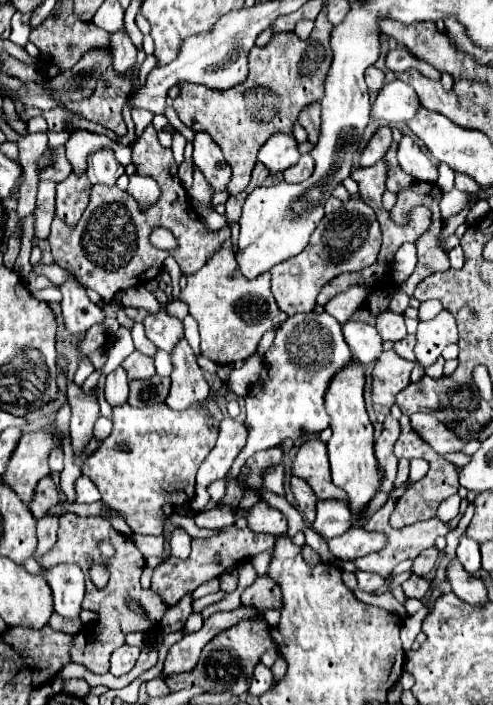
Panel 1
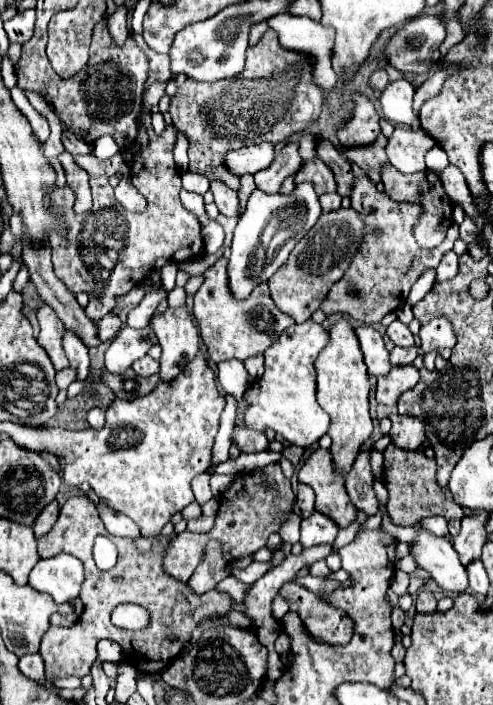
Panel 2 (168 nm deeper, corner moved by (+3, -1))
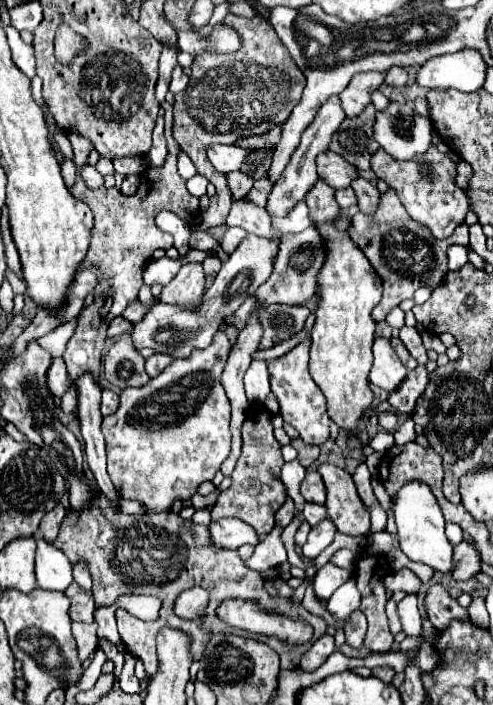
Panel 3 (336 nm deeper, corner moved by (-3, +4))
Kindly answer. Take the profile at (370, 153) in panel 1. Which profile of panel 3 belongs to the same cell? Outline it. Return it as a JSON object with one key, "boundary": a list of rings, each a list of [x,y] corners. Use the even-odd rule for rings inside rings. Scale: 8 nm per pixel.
{"boundary":[[[367,71],[367,73],[353,75],[345,91],[339,95],[345,113],[359,115],[365,109],[365,105],[371,103],[369,95],[383,83],[383,79],[385,79],[385,73],[379,73],[379,71]]]}

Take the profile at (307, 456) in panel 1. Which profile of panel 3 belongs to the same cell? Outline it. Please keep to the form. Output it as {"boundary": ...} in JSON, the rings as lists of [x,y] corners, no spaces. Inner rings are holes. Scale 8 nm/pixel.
{"boundary":[[[321,465],[319,473],[327,487],[327,513],[337,531],[351,537],[365,537],[369,533],[369,513],[361,499],[357,499],[351,475],[335,465]]]}

